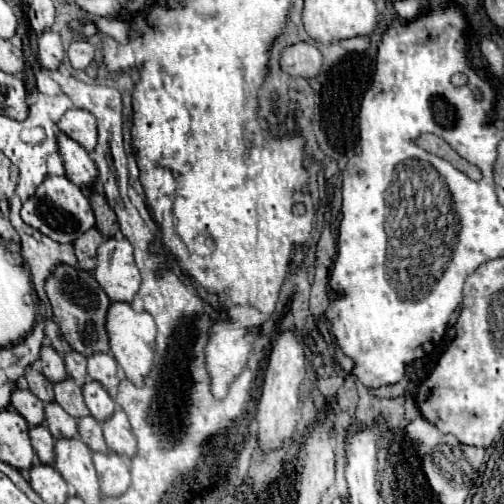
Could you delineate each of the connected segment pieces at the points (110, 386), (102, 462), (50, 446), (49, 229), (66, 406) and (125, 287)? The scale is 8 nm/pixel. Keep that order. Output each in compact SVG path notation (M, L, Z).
M96 353L88 357L88 377L102 383L112 399L116 399L118 393L118 365L110 353Z
M92 453L98 479L100 479L100 491L104 497L122 495L126 487L130 487L130 469L124 457L116 453Z
M46 425L30 427L30 441L34 447L34 453L42 465L52 465L54 463L54 437L50 435Z
M48 175L38 187L36 195L22 205L22 221L58 243L74 243L78 235L84 235L90 227L94 227L94 215L88 195L66 177L56 175Z
M68 377L66 381L62 383L56 383L54 385L54 393L56 393L56 403L72 417L76 419L82 419L86 415L90 415L86 403L84 403L84 395L82 395L82 389Z
M116 235L98 247L96 281L114 303L132 303L140 287L140 273L132 257L132 245Z

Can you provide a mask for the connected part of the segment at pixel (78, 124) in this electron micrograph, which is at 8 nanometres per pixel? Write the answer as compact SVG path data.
M70 109L58 121L58 129L80 143L88 153L96 147L96 119L84 109Z

